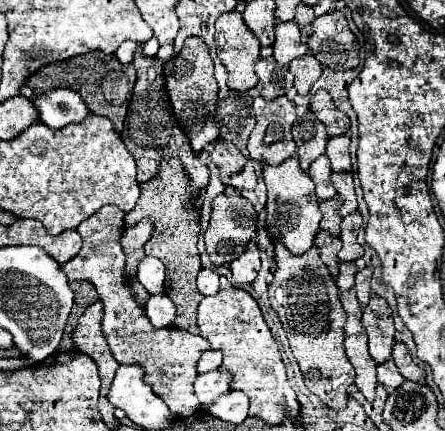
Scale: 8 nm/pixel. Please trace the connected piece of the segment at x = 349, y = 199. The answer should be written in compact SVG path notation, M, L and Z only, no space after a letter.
M331 169L329 179L333 181L333 185L337 187L337 195L343 199L339 207L339 214L342 219L349 213L353 213L357 209L357 197L354 188L354 179L351 171L334 172Z

